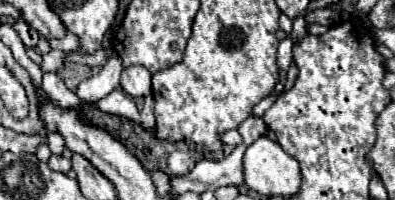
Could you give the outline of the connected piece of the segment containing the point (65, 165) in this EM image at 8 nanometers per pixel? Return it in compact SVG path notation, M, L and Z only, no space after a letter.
M51 156L47 164L49 164L51 170L63 172L63 174L67 174L67 172L71 170L71 160L67 160L67 158L63 158L63 156Z

